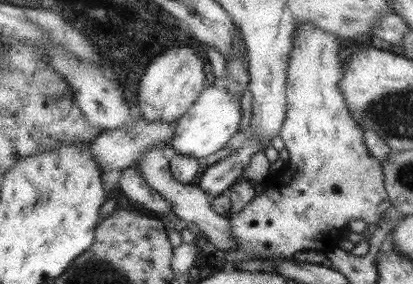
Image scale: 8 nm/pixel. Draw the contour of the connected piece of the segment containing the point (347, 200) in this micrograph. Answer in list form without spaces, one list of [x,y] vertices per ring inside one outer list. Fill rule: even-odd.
[[[299,24],[292,40],[286,80],[288,103],[280,137],[290,153],[288,171],[240,212],[229,218],[234,250],[226,253],[230,263],[266,255],[293,258],[298,251],[333,249],[345,239],[348,223],[362,219],[376,224],[391,208],[384,185],[383,165],[368,151],[363,131],[350,116],[338,88],[344,77],[340,39],[309,24]]]

